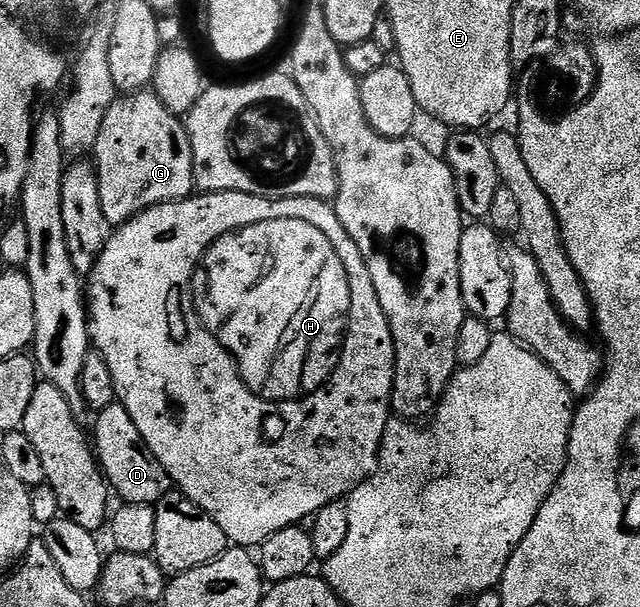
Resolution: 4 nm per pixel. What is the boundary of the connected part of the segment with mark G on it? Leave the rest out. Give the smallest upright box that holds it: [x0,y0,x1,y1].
[93,89,196,228]

